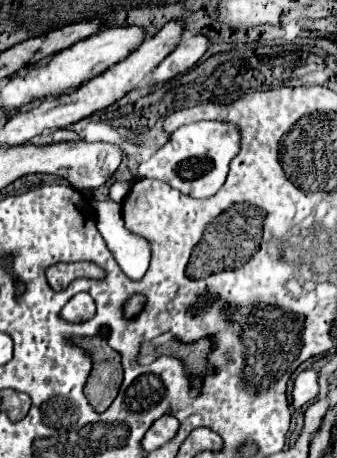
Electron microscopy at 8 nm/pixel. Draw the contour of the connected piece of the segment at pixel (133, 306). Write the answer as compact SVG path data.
M140 293L132 295L132 297L124 303L124 307L122 307L124 317L126 317L126 319L134 319L134 317L144 309L144 303L146 303L146 297L144 297L144 295L140 295Z

